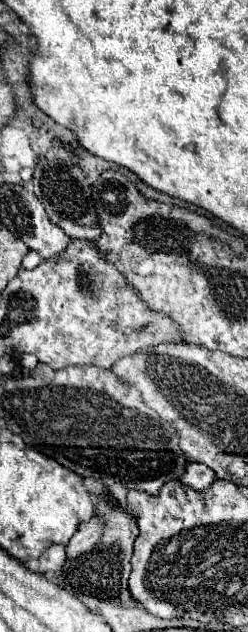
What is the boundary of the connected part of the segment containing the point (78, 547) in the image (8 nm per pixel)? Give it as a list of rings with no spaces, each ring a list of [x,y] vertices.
[[[94,516],[90,522],[82,524],[82,528],[66,544],[66,558],[76,558],[76,556],[92,550],[100,536],[102,536],[102,522]]]

